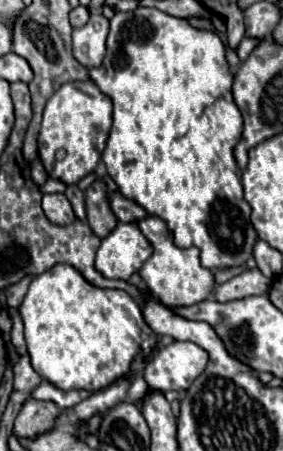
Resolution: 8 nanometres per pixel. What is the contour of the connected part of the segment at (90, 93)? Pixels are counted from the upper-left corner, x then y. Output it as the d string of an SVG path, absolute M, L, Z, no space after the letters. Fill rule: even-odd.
M94 81L64 83L46 103L38 135L38 155L48 177L74 185L94 173L112 127L112 101L100 93Z

